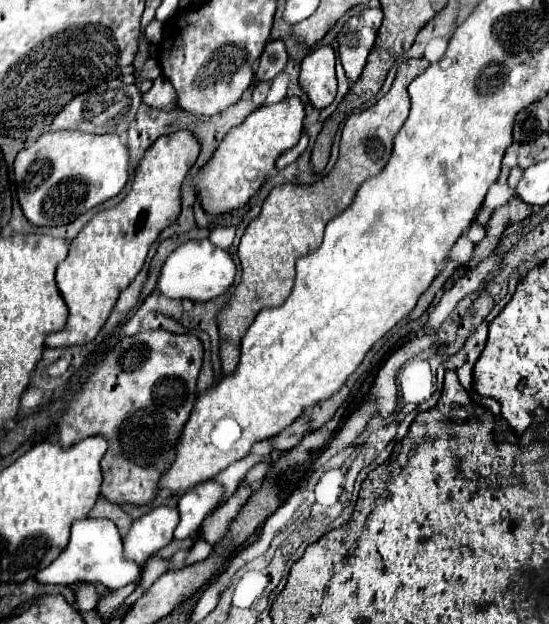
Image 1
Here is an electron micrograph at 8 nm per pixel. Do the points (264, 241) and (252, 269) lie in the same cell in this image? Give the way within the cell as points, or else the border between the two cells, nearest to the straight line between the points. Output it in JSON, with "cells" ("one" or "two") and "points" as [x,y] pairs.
{"cells":"one","points":[[254,256]]}

